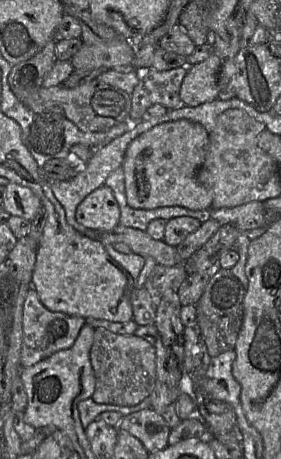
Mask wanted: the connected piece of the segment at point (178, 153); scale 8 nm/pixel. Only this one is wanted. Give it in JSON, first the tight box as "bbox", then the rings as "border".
{"bbox":[122,119,213,210],"border":[[[187,119],[161,123],[136,137],[129,144],[122,164],[128,205],[135,209],[148,210],[169,206],[180,206],[190,210],[212,208],[213,192],[201,185],[196,177],[205,161],[208,148],[209,133],[205,127]]]}

